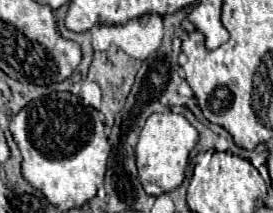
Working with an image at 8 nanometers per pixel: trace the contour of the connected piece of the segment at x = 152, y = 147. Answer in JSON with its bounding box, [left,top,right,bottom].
[135,111,199,195]

